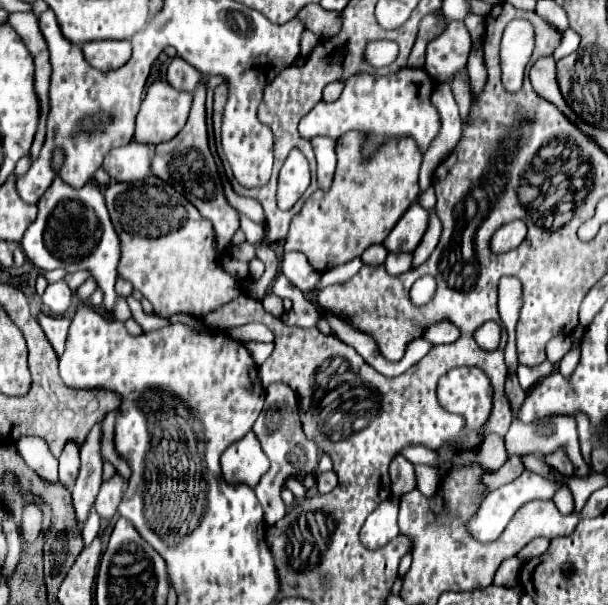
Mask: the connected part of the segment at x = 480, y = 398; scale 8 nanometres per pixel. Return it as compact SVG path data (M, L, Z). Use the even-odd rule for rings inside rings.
M461 366L441 376L437 386L439 402L449 412L465 416L465 430L479 430L487 424L493 408L493 386L477 366Z

